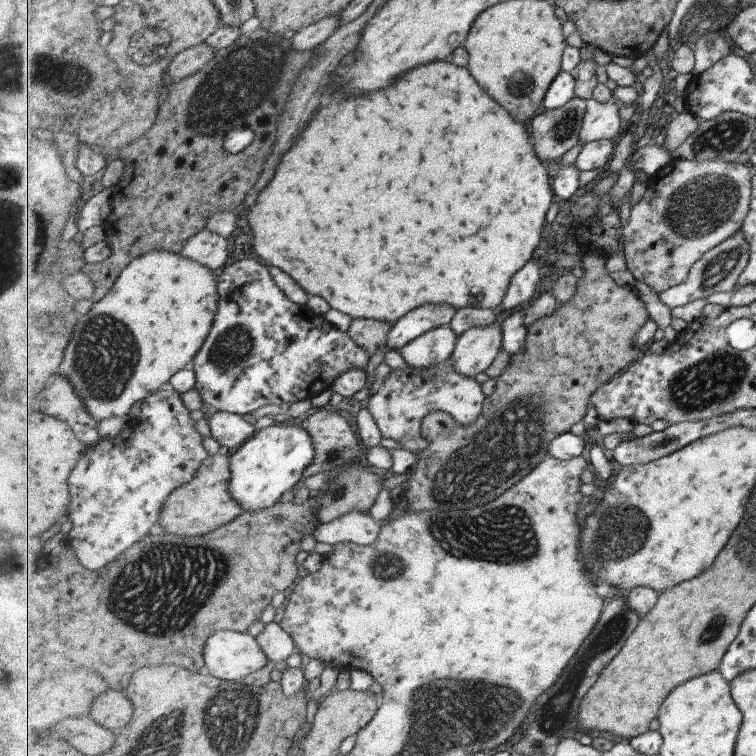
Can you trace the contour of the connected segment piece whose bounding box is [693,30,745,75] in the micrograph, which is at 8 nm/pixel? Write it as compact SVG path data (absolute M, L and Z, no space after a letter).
M707 30L707 33L697 41L694 50L696 66L693 75L701 75L703 72L710 70L715 62L730 53L745 55L739 48L735 48L721 32L713 33Z

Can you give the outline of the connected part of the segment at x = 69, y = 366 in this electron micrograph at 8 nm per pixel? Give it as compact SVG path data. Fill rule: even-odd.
M151 251L143 257L139 257L125 268L125 271L120 275L120 279L113 286L112 291L108 293L100 302L94 303L91 310L85 315L78 315L78 320L69 336L50 350L47 357L56 366L56 371L64 378L71 382L73 389L77 395L83 400L86 410L90 416L97 422L103 422L108 418L128 416L131 408L137 402L144 402L151 392L157 393L166 386L170 386L173 376L176 376L181 370L188 366L192 366L194 360L199 355L204 343L208 340L209 334L212 331L213 324L216 320L216 313L220 306L220 294L218 292L219 280L213 274L211 268L198 264L196 261L188 260L178 253L168 251Z

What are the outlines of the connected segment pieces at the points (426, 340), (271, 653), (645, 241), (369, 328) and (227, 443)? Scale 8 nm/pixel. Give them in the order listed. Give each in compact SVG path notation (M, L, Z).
M451 324L438 327L413 340L400 354L411 367L418 370L428 368L450 360L457 347L458 338Z
M270 622L266 625L267 629L256 640L273 663L285 662L291 654L299 652L298 645L280 624Z
M675 159L672 164L669 164L668 167L662 170L658 175L654 175L649 178L646 193L641 200L632 207L630 216L622 233L627 269L633 274L634 278L647 284L658 294L683 284L687 278L690 278L690 271L693 269L693 266L703 258L707 252L710 252L713 248L716 248L731 236L739 233L744 227L745 220L748 219L752 205L752 179L754 176L755 174L751 168L741 164L736 164L735 161L714 159L707 160L706 162L700 162L689 161L686 159Z
M353 319L348 334L372 355L379 348L386 348L387 334L392 326L390 323L372 319Z
M204 408L203 411L205 416L209 415L209 428L206 432L211 434L211 440L225 448L237 448L237 446L240 448L257 433L243 415L226 411L217 412L209 408Z

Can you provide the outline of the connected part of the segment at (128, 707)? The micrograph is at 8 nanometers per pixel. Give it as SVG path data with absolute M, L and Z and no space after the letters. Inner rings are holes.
M109 690L101 698L97 698L91 714L100 726L115 732L122 732L131 722L133 702L127 698L127 694Z

